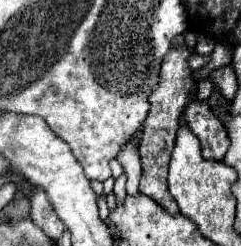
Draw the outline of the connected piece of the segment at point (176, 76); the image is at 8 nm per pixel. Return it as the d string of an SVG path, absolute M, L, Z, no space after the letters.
M179 45L165 55L163 65L161 65L161 73L159 73L159 83L153 87L153 91L149 95L151 109L149 109L147 119L143 123L141 143L139 143L139 155L141 155L141 167L143 167L139 193L151 197L155 203L159 203L171 215L177 215L179 207L167 189L167 167L169 167L171 151L175 147L181 107L185 107L185 103L189 103L189 91L193 89L193 83L189 83L191 69L187 67L187 59L191 53L195 53L195 51L189 51L185 45Z

